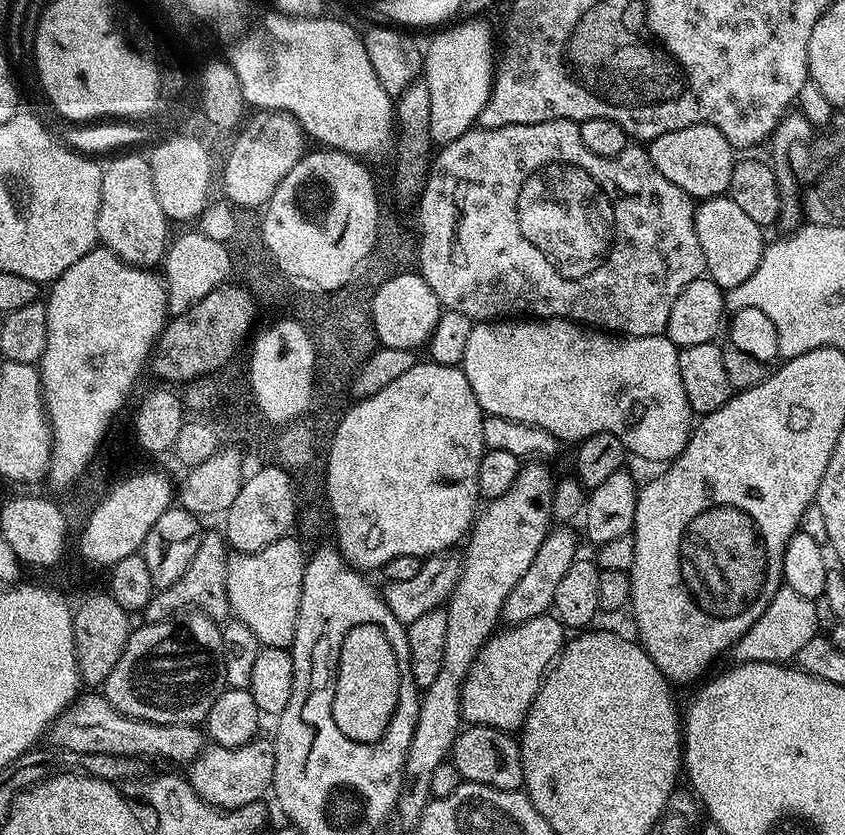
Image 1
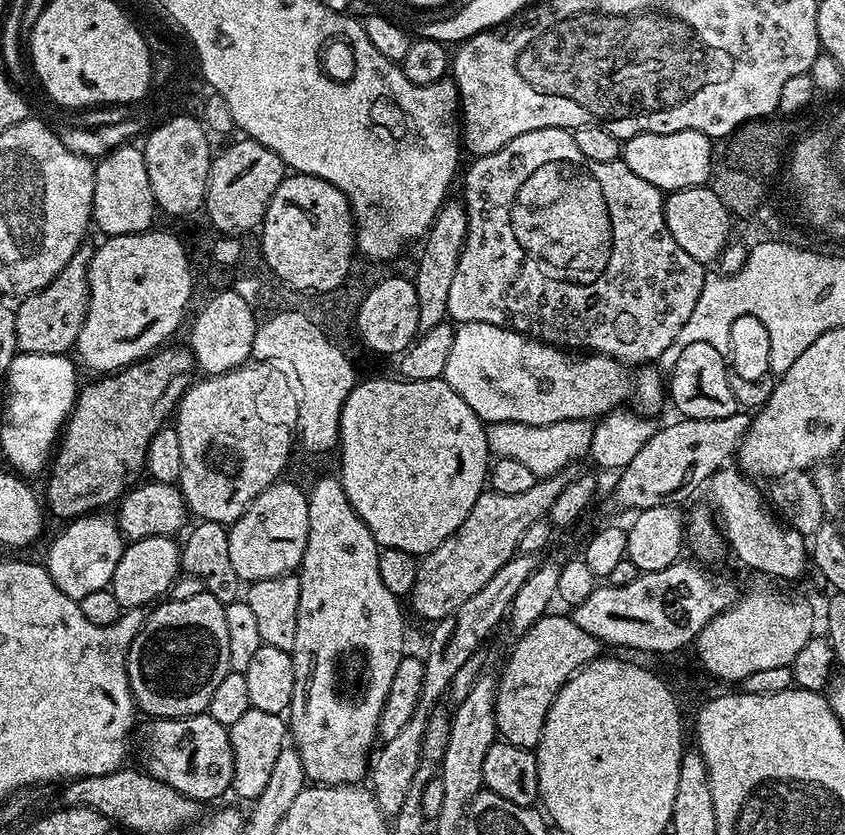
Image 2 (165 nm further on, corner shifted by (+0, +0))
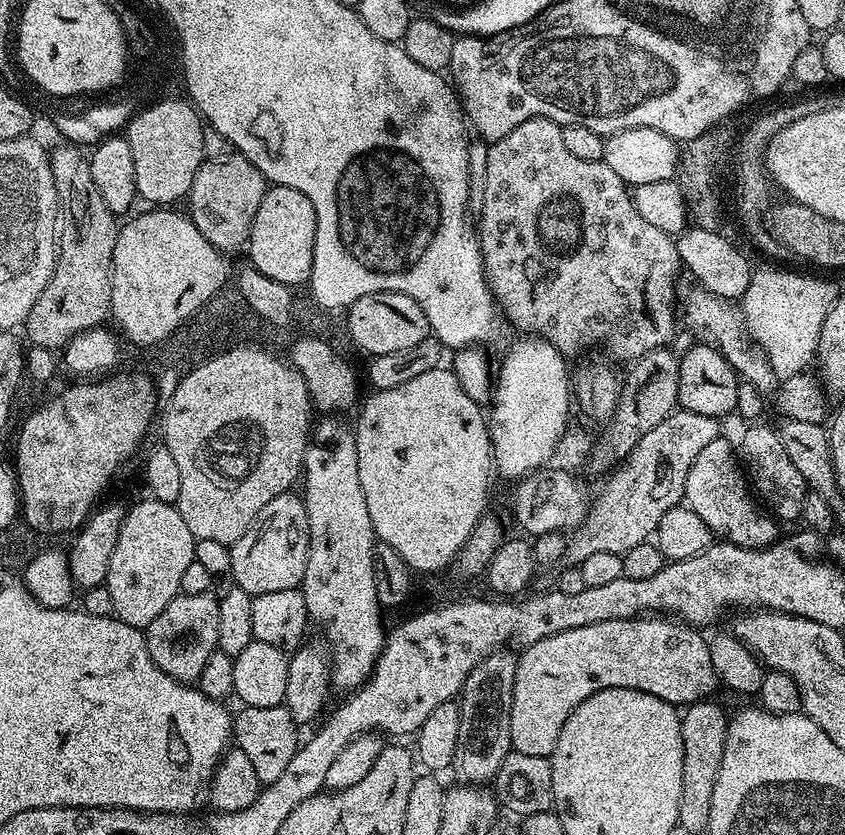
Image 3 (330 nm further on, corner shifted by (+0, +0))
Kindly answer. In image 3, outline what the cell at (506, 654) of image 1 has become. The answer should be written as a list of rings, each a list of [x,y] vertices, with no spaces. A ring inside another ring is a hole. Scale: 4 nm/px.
[[[649,614],[632,620],[594,622],[594,626],[562,630],[562,634],[534,642],[516,661],[510,706],[512,751],[551,757],[566,718],[590,694],[603,688],[642,690],[677,706],[709,699],[718,681],[709,641],[700,632],[663,614]]]

